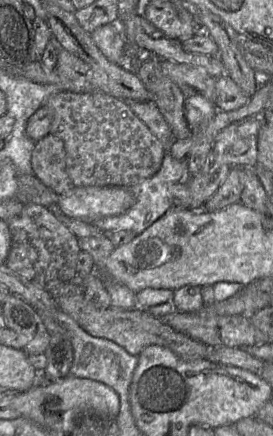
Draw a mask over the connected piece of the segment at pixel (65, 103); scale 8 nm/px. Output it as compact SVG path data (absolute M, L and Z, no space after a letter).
M61 91L50 95L43 106L48 107L53 113L49 133L64 143L66 171L74 187L129 186L152 177L160 170L166 155L162 142L125 101L102 92Z

